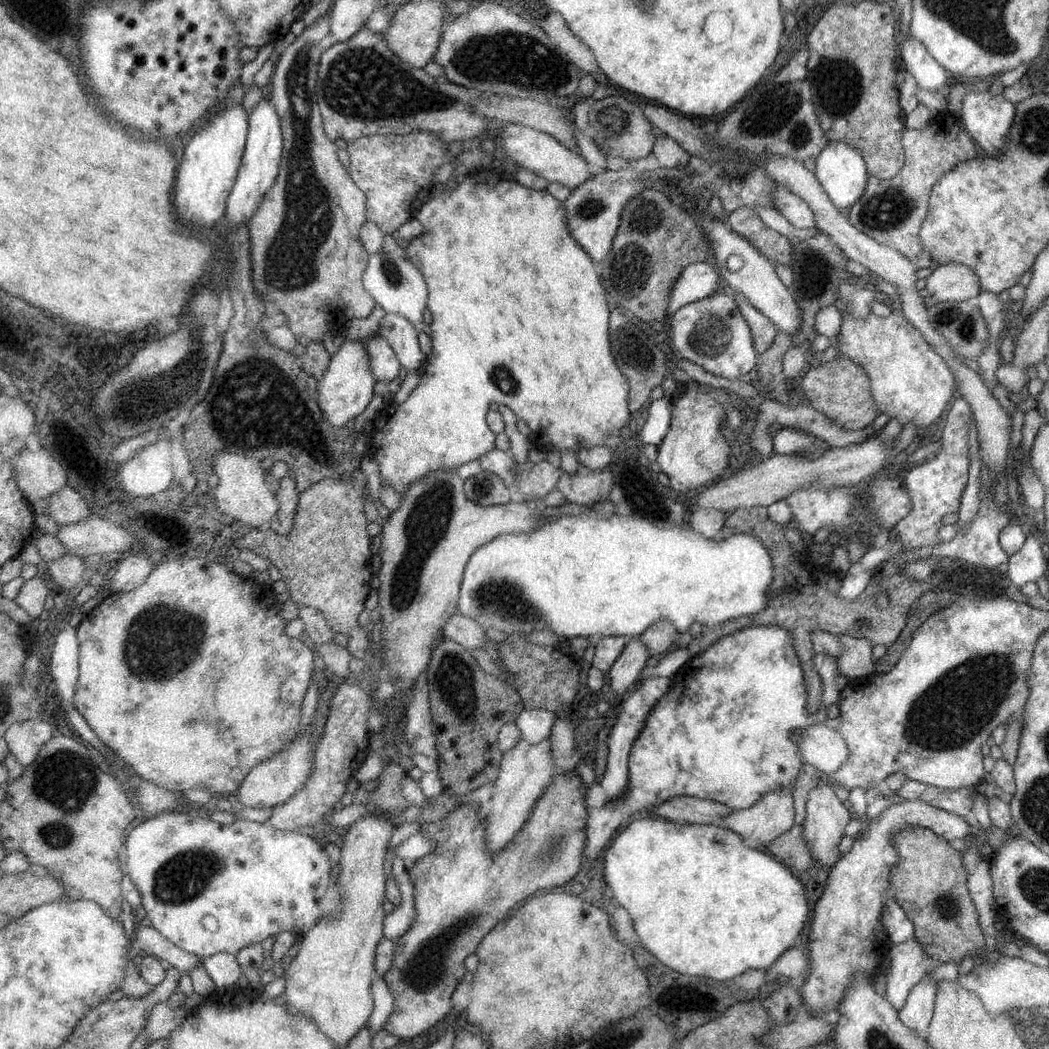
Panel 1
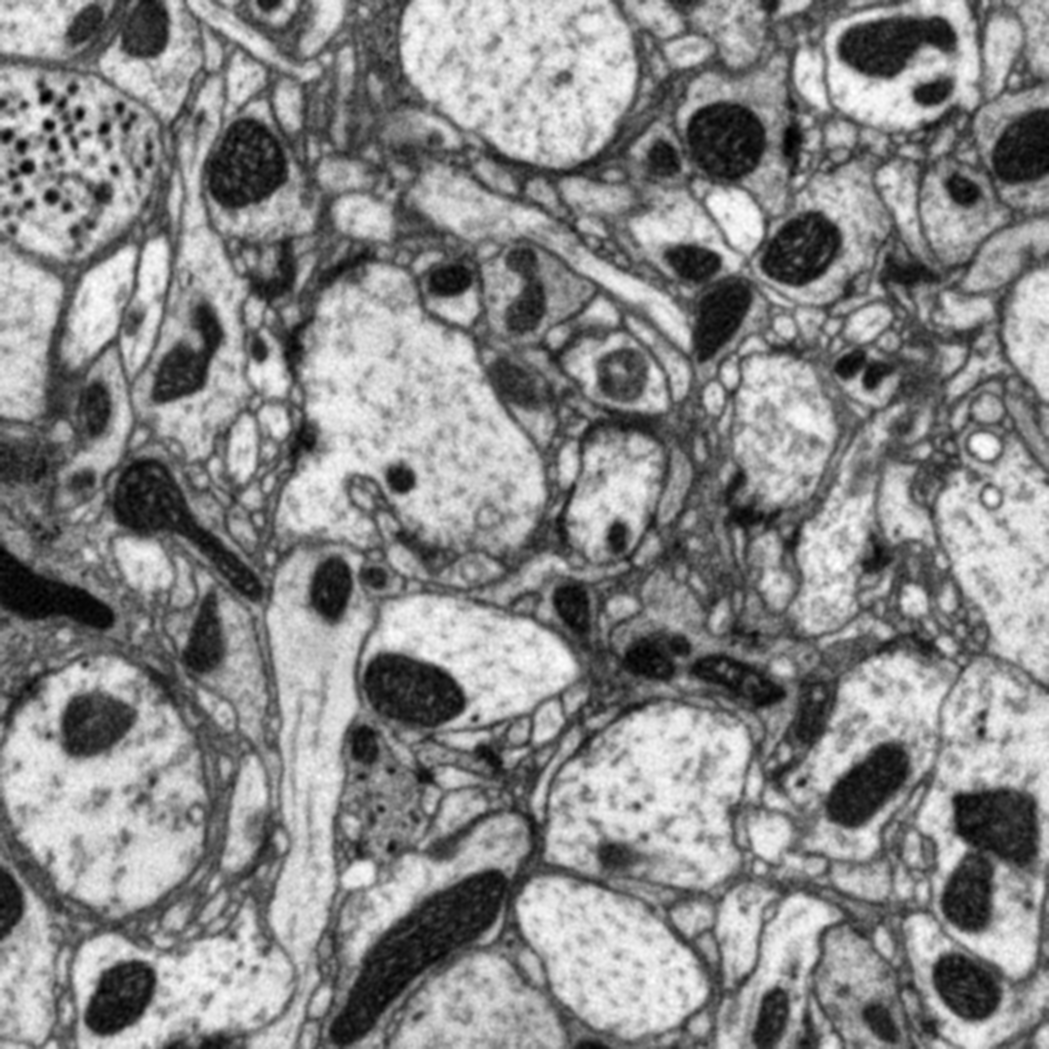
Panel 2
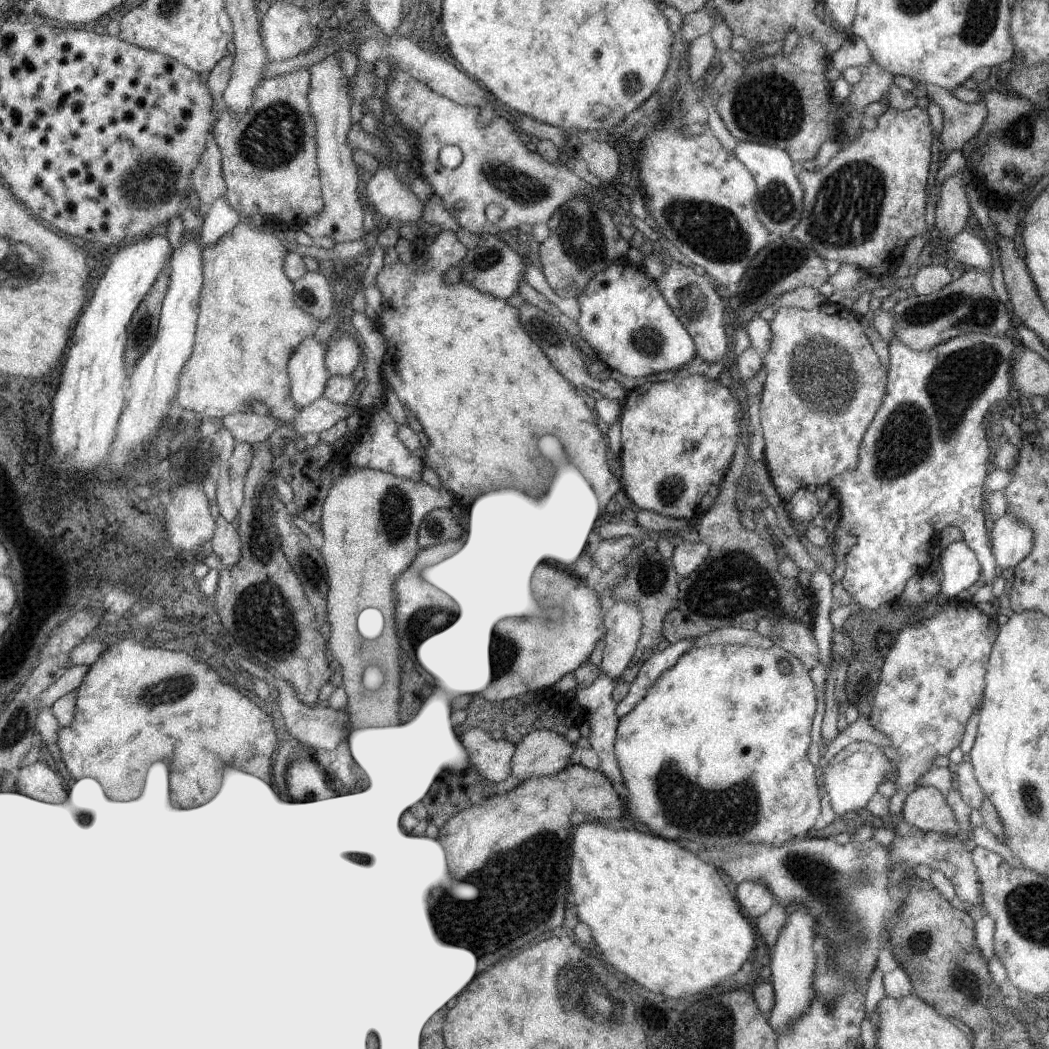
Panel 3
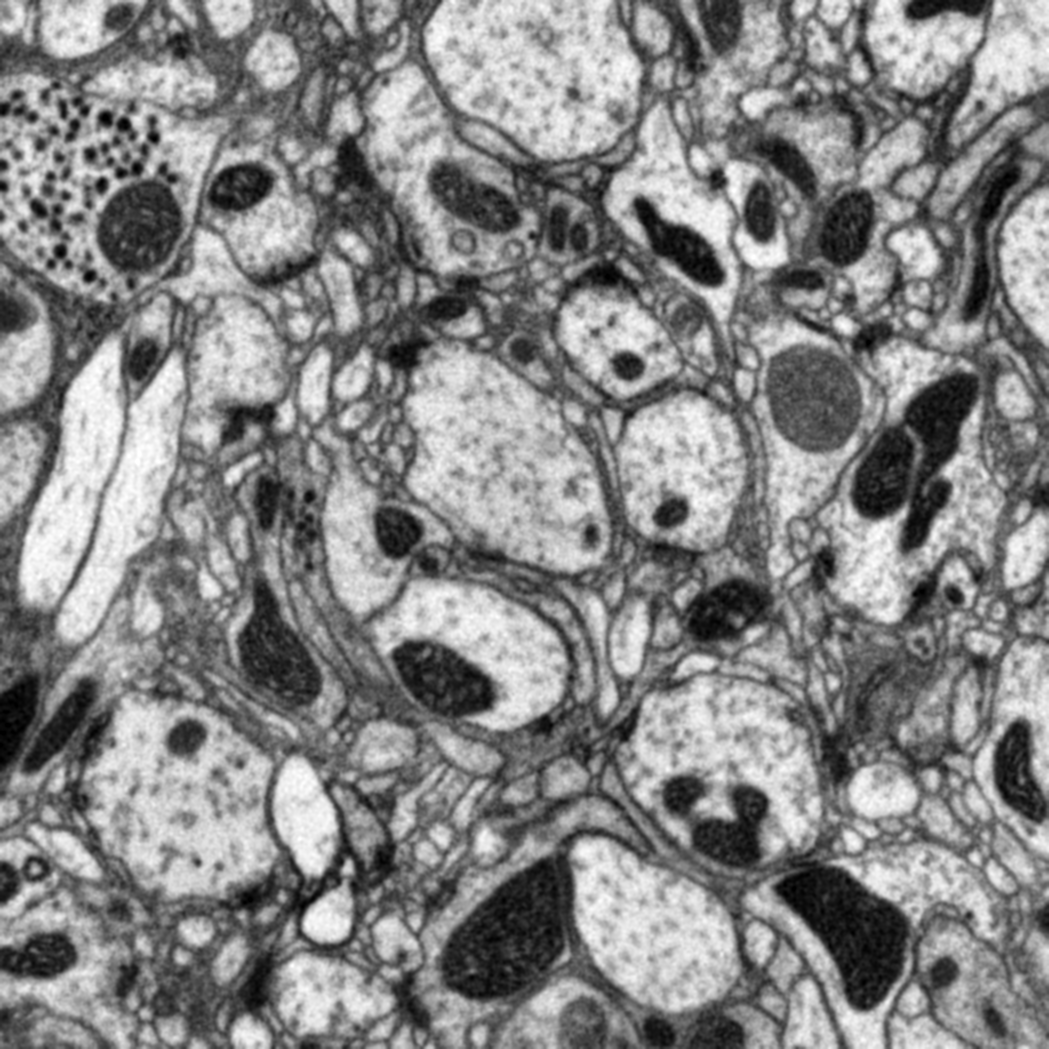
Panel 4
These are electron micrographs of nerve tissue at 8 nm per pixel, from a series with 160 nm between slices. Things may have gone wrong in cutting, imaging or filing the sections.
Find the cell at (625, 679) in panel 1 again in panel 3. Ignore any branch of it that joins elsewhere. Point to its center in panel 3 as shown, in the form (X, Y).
(622, 621)

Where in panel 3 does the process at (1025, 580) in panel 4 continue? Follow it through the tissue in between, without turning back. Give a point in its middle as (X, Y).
(1012, 540)

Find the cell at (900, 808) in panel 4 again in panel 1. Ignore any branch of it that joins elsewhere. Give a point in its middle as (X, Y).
(822, 749)

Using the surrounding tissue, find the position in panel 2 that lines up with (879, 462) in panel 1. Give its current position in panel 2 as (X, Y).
(780, 521)

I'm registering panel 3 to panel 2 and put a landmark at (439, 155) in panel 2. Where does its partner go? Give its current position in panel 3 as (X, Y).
(494, 126)

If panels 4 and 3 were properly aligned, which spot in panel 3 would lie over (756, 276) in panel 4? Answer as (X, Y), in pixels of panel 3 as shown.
(766, 249)

